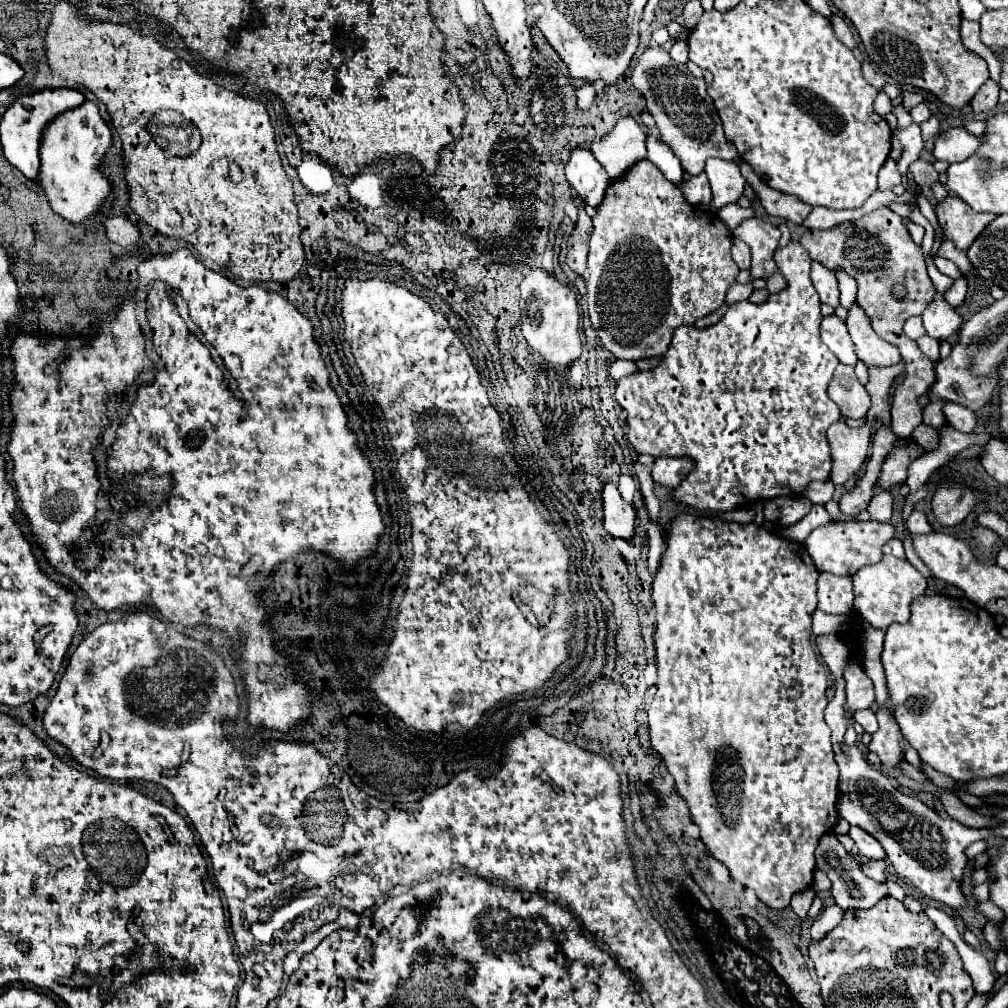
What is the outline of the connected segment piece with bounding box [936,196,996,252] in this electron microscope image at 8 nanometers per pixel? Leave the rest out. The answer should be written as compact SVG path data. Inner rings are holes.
M948 196L936 206L938 222L944 230L944 238L954 240L956 248L968 250L976 236L996 218L990 212L974 212L964 200Z

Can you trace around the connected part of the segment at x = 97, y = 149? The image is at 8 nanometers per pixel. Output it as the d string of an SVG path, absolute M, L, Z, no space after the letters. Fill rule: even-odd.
M84 102L82 106L64 112L54 122L50 122L42 134L40 146L40 176L38 182L44 188L50 208L72 224L80 224L86 216L100 210L108 194L112 192L112 182L102 172L102 160L112 146L112 132L102 120L98 106L94 102Z

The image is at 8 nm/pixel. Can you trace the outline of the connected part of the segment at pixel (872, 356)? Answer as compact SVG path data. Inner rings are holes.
M854 302L850 306L846 326L850 330L852 342L856 344L856 356L866 366L892 366L892 364L900 362L898 348L894 348L892 344L888 344L876 336L868 314L864 312L864 308L858 302Z

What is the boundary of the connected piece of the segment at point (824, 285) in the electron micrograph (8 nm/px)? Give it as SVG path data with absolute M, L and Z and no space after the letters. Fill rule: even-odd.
M812 260L812 272L810 272L810 278L812 278L812 284L814 288L818 290L820 294L820 300L830 304L830 306L838 306L838 280L836 280L836 274L826 268L824 264Z

